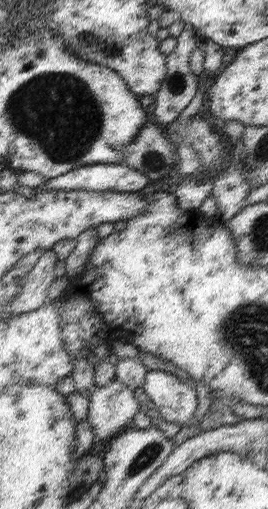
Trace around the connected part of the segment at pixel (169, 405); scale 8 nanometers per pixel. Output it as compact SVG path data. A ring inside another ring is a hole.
M151 371L145 392L167 422L185 426L198 415L198 389L174 373Z

